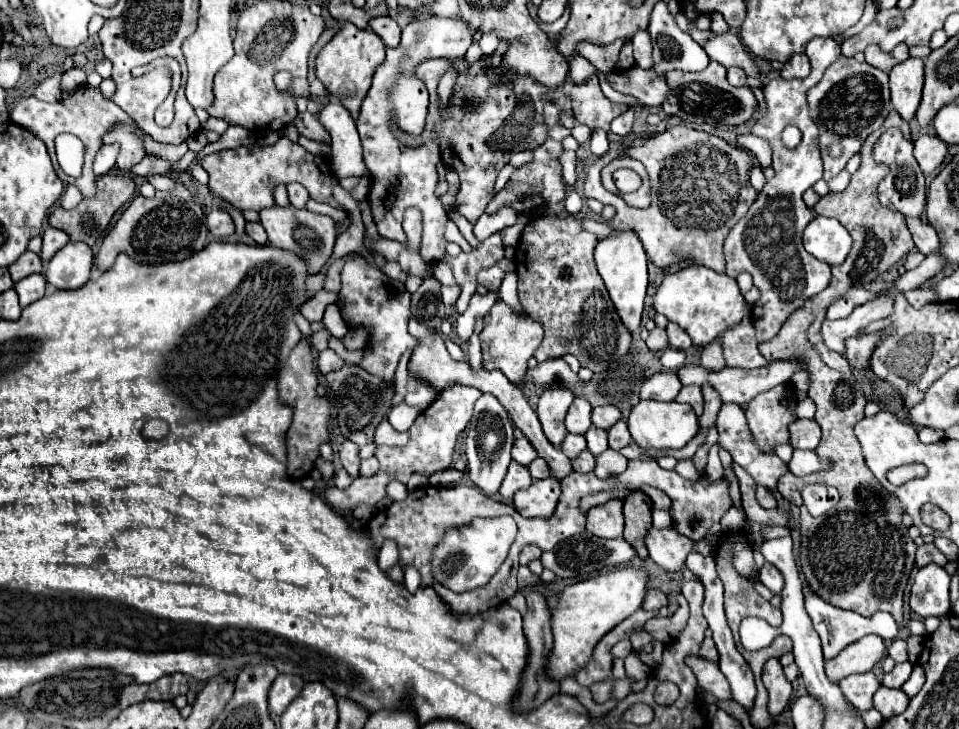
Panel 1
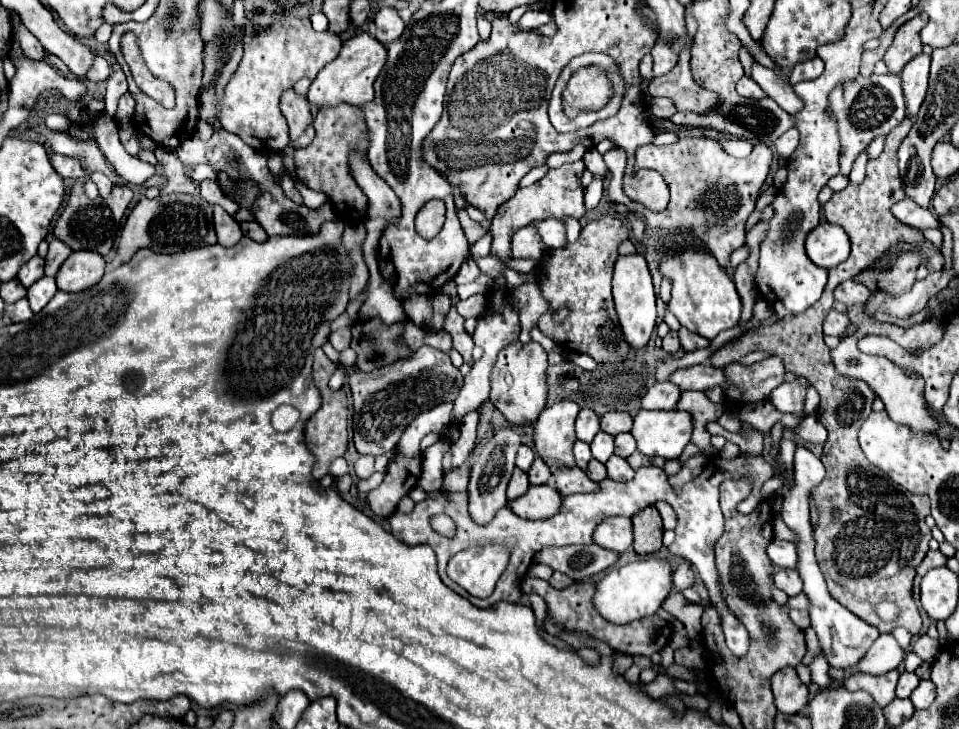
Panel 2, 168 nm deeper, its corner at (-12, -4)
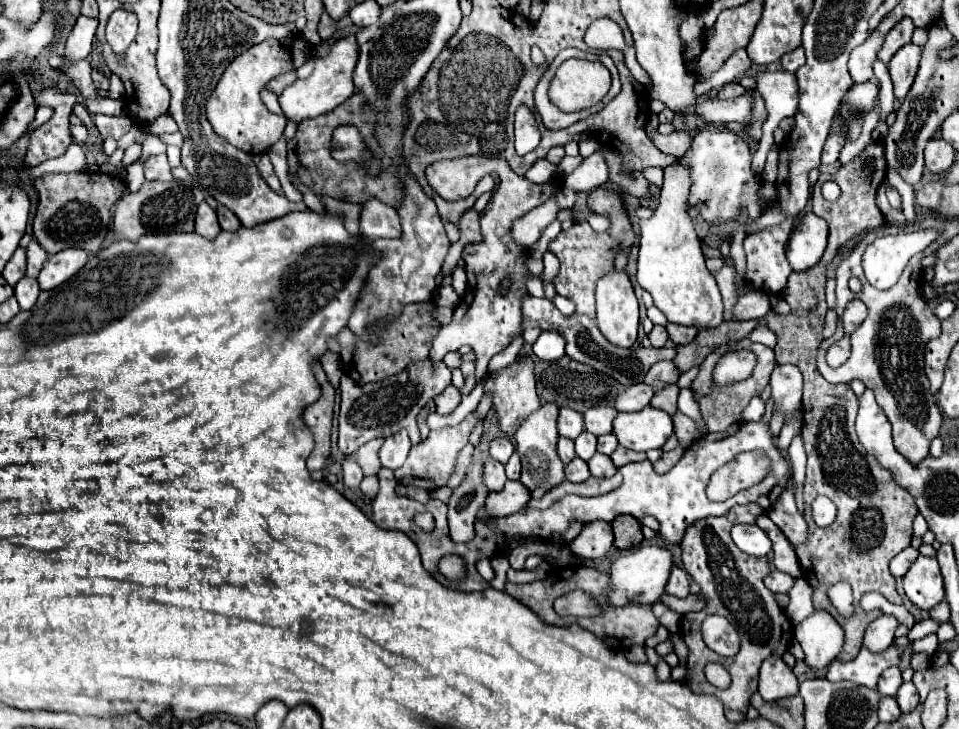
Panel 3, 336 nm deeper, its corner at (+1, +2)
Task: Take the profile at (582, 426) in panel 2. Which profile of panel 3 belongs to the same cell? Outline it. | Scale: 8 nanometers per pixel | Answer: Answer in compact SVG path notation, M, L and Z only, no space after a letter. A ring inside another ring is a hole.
M559 409L557 431L561 437L575 439L583 431L583 415L573 409Z

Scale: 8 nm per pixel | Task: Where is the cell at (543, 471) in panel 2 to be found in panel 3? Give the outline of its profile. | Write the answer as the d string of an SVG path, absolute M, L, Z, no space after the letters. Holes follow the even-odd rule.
M513 453L509 457L509 461L505 463L505 473L507 473L507 479L519 479L519 475L521 475L521 461L519 461L517 453Z

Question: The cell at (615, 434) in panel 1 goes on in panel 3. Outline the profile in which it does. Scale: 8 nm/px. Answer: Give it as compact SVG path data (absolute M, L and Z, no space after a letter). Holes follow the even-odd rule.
M607 433L607 435L599 437L599 441L597 441L597 451L599 453L611 455L615 449L617 449L617 439L613 437L613 433Z

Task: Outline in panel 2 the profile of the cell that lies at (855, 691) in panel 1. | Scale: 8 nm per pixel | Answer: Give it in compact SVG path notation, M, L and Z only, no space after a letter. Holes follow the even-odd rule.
M890 671L886 675L854 675L850 679L844 679L844 687L848 691L866 691L872 695L872 699L878 703L878 707L886 707L896 697L896 683L898 683L898 671Z

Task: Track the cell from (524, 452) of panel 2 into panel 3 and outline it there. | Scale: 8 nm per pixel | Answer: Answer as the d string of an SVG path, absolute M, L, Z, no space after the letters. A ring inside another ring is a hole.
M507 437L493 439L491 441L491 447L489 447L489 455L493 459L497 459L499 463L505 463L513 455L513 451L515 451L515 447L513 447L513 443Z

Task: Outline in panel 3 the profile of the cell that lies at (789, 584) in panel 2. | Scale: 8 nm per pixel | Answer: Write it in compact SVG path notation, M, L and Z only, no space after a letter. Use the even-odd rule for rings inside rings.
M773 569L769 573L769 577L765 577L765 587L773 593L787 593L793 587L793 577L789 577L787 573L781 573L777 569Z

